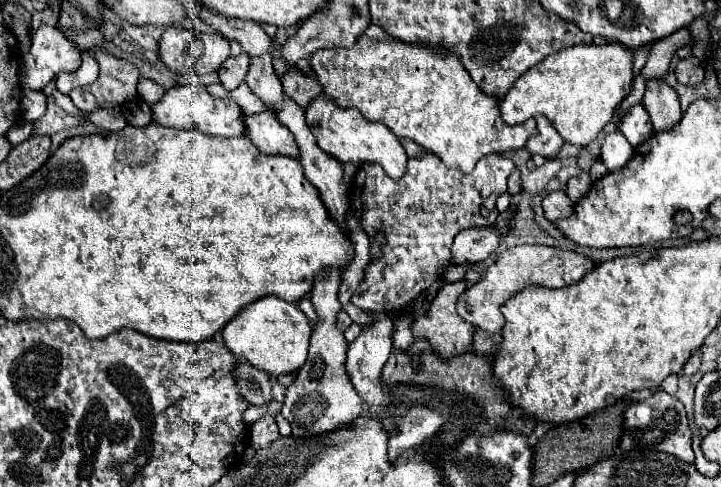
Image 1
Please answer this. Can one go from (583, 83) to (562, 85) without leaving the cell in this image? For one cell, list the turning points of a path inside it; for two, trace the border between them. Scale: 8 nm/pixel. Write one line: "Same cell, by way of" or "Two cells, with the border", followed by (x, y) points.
Same cell, by way of (570, 96)

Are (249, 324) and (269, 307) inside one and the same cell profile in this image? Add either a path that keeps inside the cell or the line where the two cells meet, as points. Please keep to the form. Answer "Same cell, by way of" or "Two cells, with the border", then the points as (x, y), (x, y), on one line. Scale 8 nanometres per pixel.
Same cell, by way of (259, 319)

